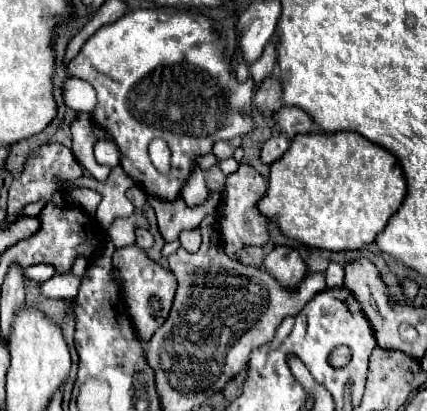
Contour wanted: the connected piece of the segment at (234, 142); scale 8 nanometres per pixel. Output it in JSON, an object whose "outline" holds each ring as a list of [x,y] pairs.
{"outline":[[[235,137],[227,143],[227,141],[217,141],[215,147],[213,147],[213,153],[219,157],[219,159],[225,159],[229,155],[233,155],[233,151],[242,145],[242,139]]]}

